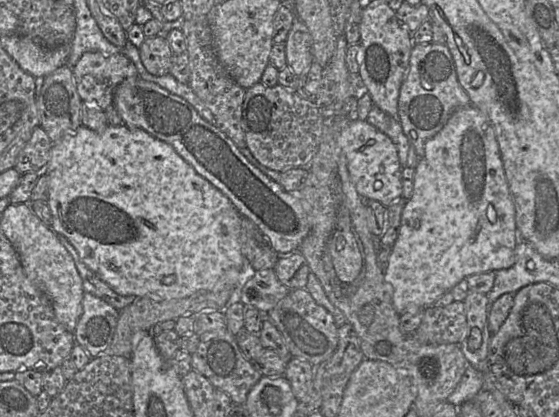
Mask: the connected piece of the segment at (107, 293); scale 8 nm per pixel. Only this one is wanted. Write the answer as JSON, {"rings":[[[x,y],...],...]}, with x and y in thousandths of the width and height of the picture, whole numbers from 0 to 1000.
{"rings":[[[102,561],[107,580],[127,612],[138,650],[147,669],[147,683],[152,700],[159,700],[172,712],[186,719],[206,741],[215,746],[222,736],[238,727],[247,712],[240,707],[218,710],[209,705],[200,691],[186,674],[177,669],[141,619],[134,595],[125,585],[118,568]]]}

